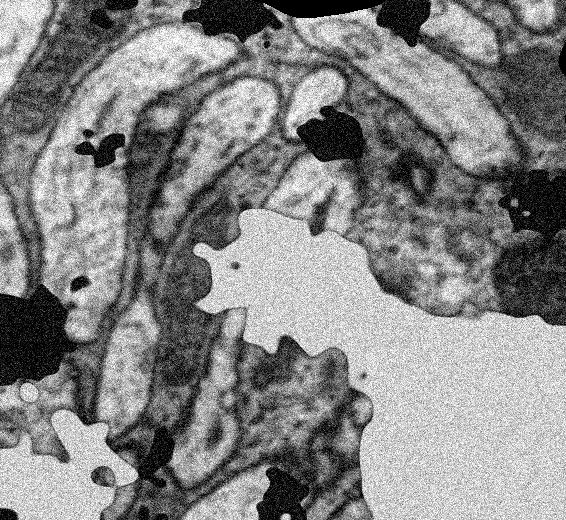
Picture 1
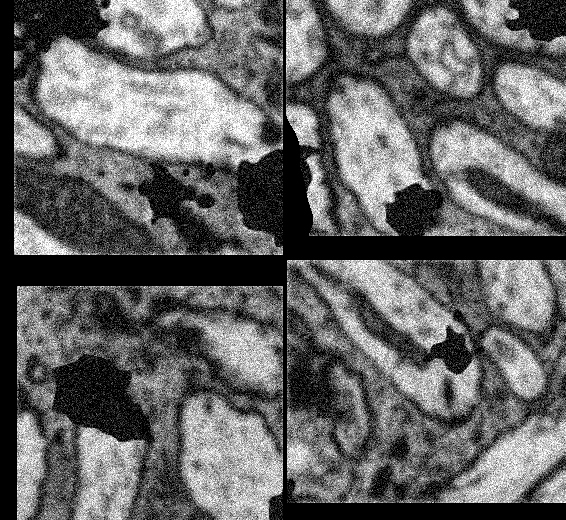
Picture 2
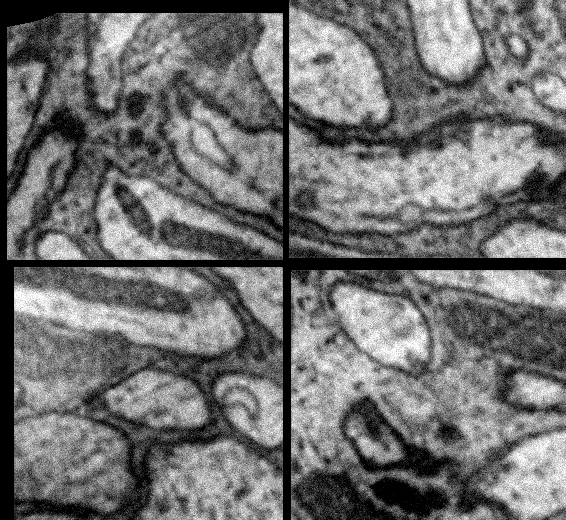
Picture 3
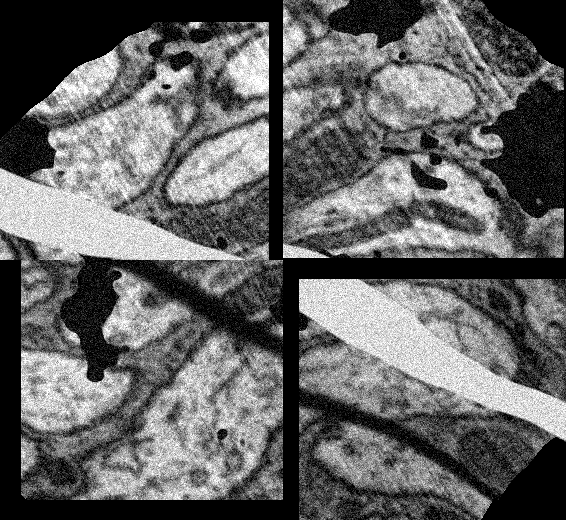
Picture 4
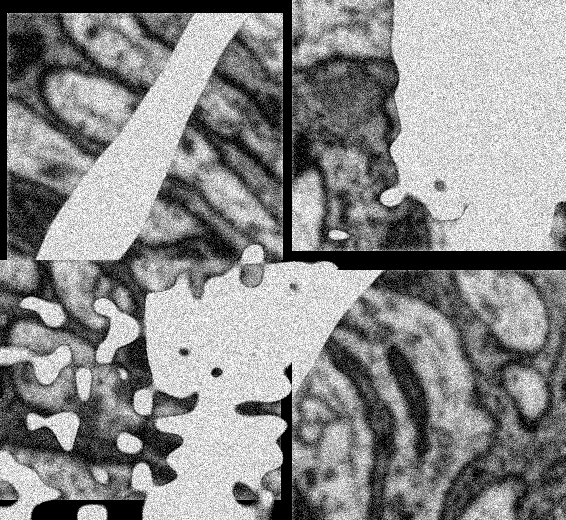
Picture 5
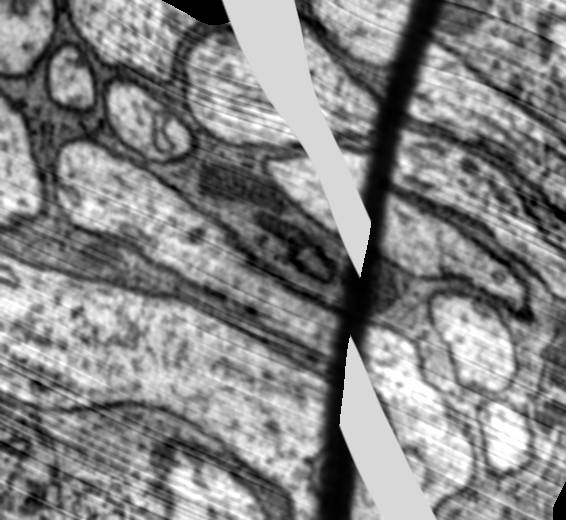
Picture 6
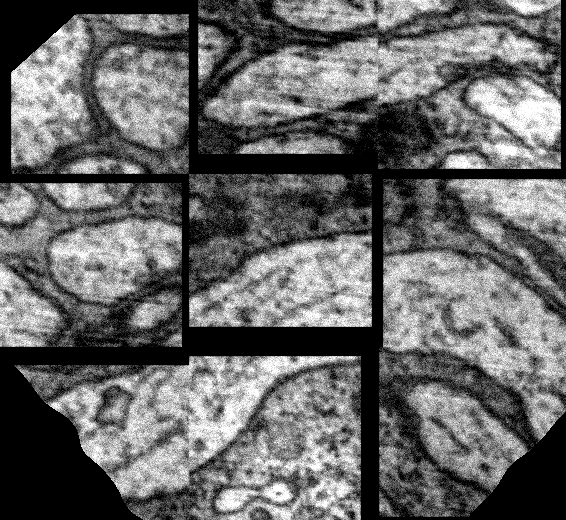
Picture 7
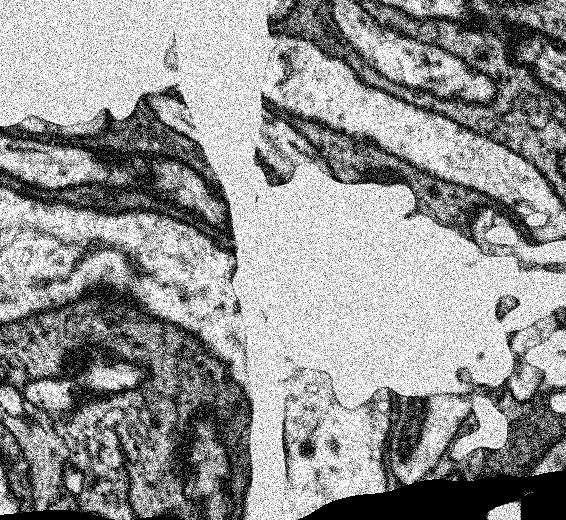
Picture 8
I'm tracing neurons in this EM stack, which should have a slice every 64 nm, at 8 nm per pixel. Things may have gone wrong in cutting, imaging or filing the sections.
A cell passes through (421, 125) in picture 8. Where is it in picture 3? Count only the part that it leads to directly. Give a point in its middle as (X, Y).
(524, 388)

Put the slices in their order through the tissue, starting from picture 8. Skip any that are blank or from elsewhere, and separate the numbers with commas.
8, 7, 6, 5, 4, 3, 2, 1

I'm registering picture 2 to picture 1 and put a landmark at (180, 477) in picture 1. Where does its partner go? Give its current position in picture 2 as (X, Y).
(450, 143)

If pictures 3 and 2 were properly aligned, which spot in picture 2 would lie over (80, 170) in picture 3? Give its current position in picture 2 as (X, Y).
(481, 454)

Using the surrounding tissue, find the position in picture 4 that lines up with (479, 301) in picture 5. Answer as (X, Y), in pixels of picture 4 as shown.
(414, 118)

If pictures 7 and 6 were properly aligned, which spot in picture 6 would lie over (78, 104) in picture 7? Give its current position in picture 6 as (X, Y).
(165, 42)

